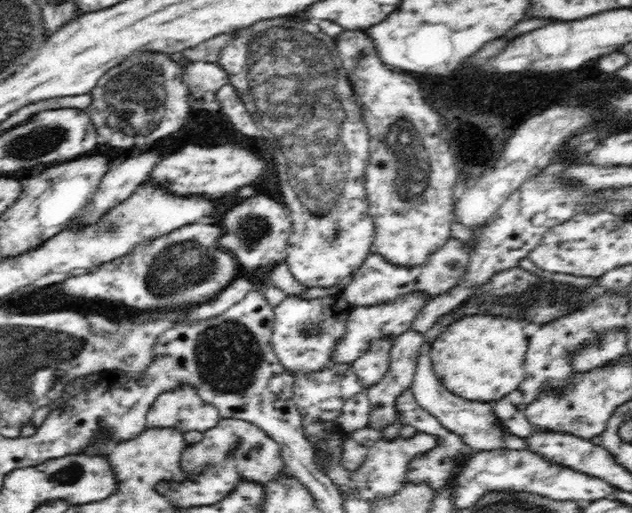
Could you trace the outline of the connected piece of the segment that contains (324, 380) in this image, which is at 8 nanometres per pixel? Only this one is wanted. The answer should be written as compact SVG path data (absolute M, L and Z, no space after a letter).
M351 363L334 364L330 368L323 368L316 372L309 372L308 374L295 374L294 376L293 396L301 414L302 429L304 430L304 435L316 451L318 465L325 470L331 465L331 460L327 458L325 450L319 445L321 445L321 441L325 441L331 435L331 431L343 431L337 422L343 403L347 399L361 394L365 388L359 382L359 377Z

